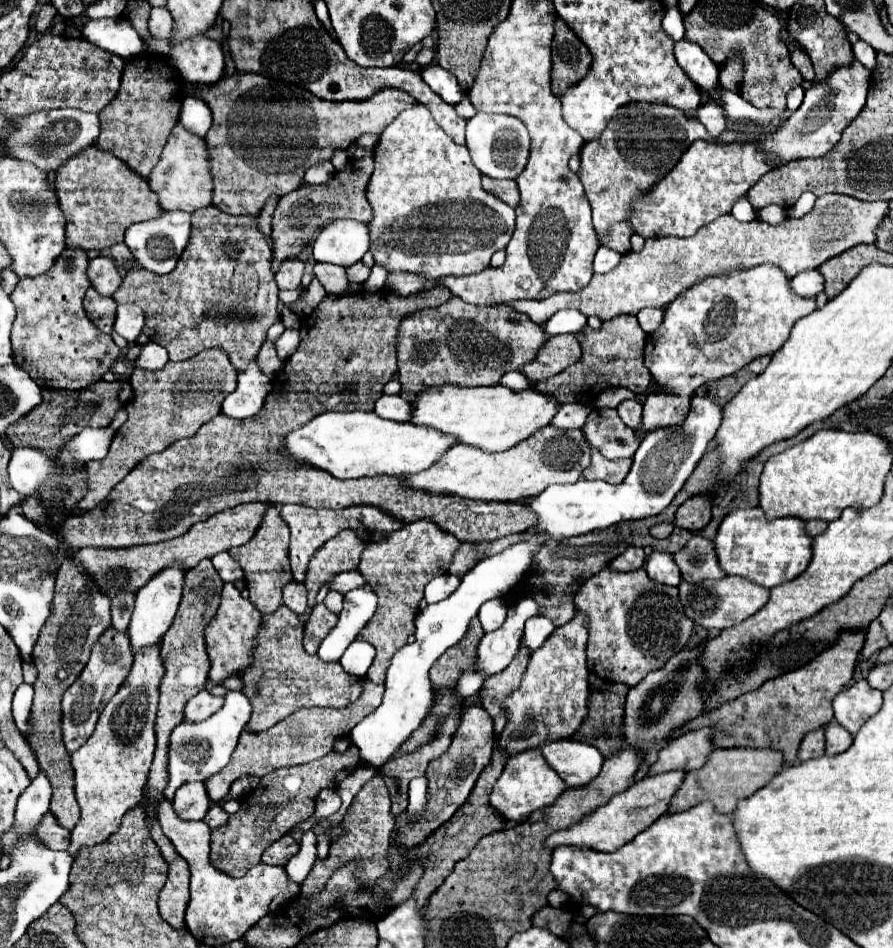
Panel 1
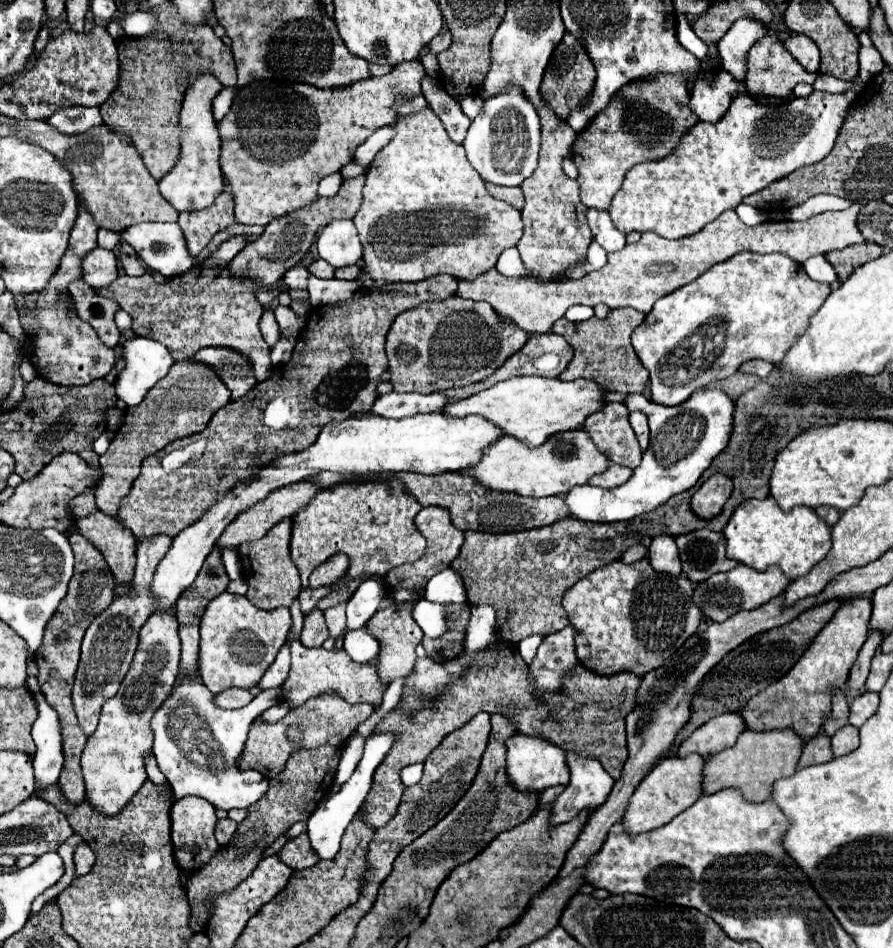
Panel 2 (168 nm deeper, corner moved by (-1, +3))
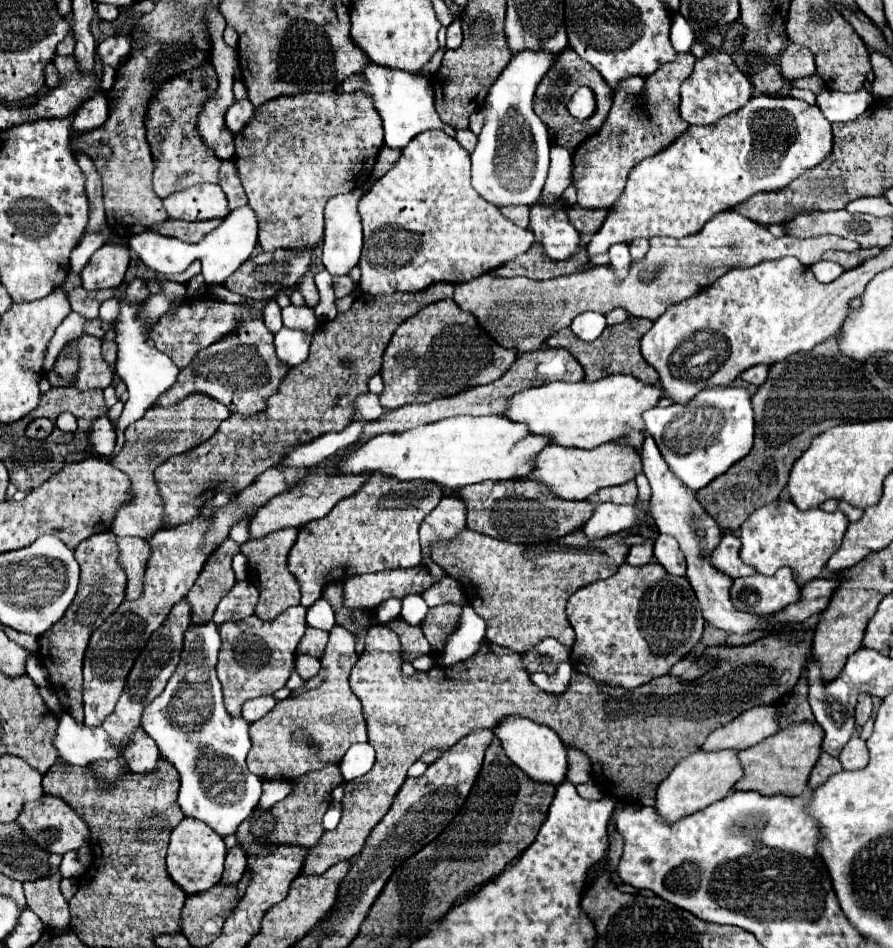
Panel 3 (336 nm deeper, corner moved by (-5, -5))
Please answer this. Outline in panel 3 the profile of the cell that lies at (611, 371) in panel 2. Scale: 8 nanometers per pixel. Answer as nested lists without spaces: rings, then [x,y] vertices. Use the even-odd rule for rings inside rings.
[[[628,317],[624,323],[620,325],[612,325],[612,327],[606,327],[602,331],[602,335],[596,339],[596,341],[580,341],[570,327],[566,329],[560,329],[556,331],[554,335],[548,337],[546,345],[548,347],[564,347],[566,351],[570,351],[574,355],[574,359],[584,367],[584,373],[586,373],[586,381],[598,381],[598,379],[604,379],[608,375],[614,375],[614,373],[630,373],[634,377],[638,377],[640,381],[648,383],[648,385],[654,385],[658,383],[658,373],[652,365],[648,365],[640,353],[640,339],[644,337],[644,333],[652,327],[652,321],[650,319],[642,319],[642,317]]]

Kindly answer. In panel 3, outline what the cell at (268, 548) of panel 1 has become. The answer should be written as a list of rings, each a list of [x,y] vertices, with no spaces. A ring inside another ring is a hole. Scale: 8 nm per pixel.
[[[280,529],[274,533],[268,533],[260,539],[250,539],[242,545],[242,553],[248,559],[248,581],[260,591],[260,601],[256,605],[256,615],[264,621],[276,619],[282,611],[286,611],[292,605],[300,603],[300,587],[294,579],[294,575],[286,567],[286,557],[298,537],[298,529]]]

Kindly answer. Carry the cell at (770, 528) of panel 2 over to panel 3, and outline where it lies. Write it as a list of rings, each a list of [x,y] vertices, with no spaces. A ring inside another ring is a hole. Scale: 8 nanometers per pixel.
[[[778,499],[756,509],[756,513],[744,521],[740,535],[740,557],[762,575],[774,575],[780,567],[790,567],[796,573],[796,581],[806,585],[820,575],[828,559],[838,551],[846,527],[848,517],[840,509],[834,513],[822,511],[818,507],[800,511],[792,501]]]

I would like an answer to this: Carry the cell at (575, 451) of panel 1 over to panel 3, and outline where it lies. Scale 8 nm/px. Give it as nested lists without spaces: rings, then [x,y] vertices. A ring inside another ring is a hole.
[[[606,443],[596,449],[576,449],[576,447],[560,447],[548,445],[536,457],[536,469],[530,479],[546,483],[558,497],[570,501],[584,501],[602,487],[612,487],[620,483],[634,481],[636,473],[642,473],[640,453],[638,449],[628,449],[626,445]]]

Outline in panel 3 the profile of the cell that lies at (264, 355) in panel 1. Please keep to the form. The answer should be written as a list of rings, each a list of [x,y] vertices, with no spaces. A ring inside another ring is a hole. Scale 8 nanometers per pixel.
[[[270,299],[270,301],[266,303],[266,307],[264,307],[264,323],[266,323],[266,327],[268,327],[272,333],[276,333],[276,331],[282,327],[280,307],[278,307],[278,303],[276,303],[274,299]]]

